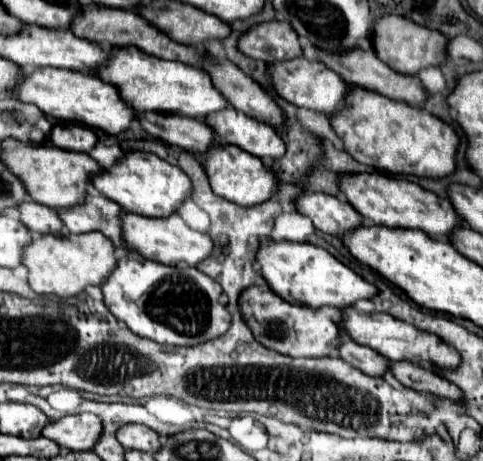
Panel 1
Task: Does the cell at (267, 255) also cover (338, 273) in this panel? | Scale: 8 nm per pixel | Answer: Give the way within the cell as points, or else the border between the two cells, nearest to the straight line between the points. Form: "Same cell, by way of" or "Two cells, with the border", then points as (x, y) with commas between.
Same cell, by way of (271, 253), (310, 252)

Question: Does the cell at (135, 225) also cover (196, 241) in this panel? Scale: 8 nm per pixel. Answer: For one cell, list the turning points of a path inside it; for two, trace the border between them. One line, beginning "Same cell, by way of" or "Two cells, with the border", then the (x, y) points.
Same cell, by way of (184, 239)

